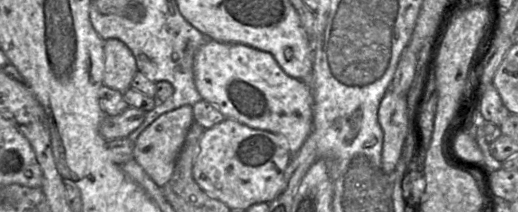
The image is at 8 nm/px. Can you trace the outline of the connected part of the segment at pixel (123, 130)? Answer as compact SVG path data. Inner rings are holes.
M127 107L115 116L105 116L100 124L99 132L106 140L126 138L144 121L146 111L134 107Z

